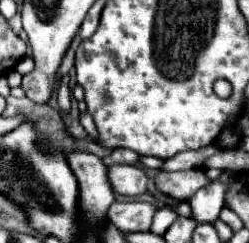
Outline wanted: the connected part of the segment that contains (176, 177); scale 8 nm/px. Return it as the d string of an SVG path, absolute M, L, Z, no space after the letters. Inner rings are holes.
M189 169L189 171L175 171L175 173L157 173L155 185L161 193L187 201L193 197L193 193L209 183L207 175L201 169Z

